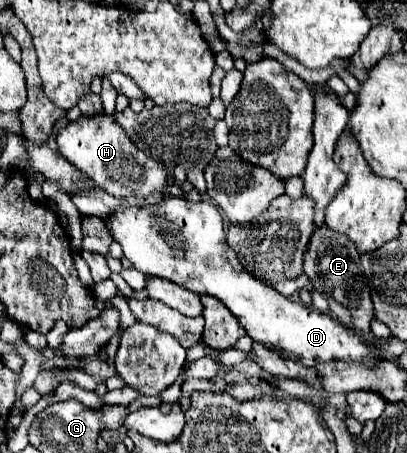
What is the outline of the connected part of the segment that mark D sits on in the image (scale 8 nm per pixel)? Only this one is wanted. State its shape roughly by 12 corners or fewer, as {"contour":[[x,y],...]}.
{"contour":[[214,203],[120,205],[138,271],[220,299],[304,367],[376,357],[330,315],[252,277]]}

